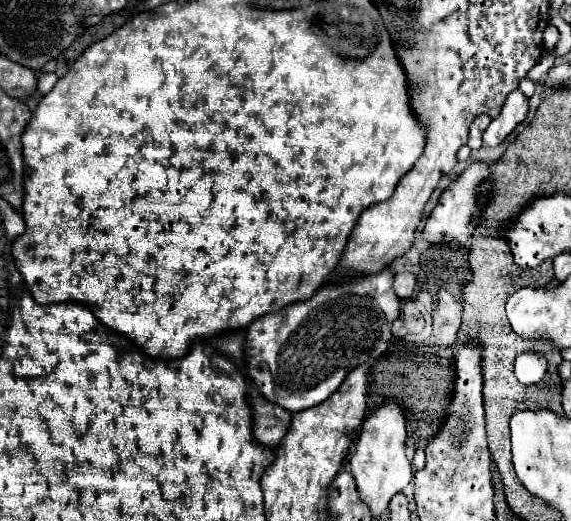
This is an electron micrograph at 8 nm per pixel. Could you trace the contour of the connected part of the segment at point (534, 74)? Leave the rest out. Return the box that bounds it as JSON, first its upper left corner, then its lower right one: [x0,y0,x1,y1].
[526,56,555,82]

